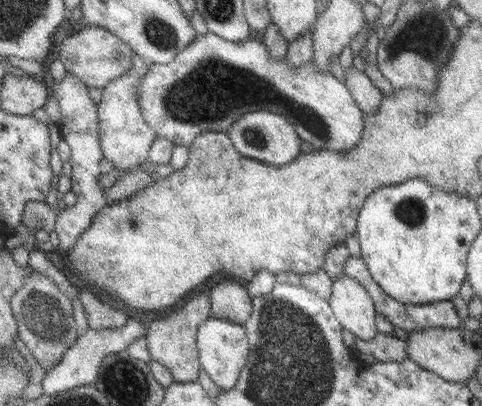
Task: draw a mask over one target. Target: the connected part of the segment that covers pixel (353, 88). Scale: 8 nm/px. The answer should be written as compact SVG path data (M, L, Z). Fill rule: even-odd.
M354 67L346 68L343 83L363 115L376 113L382 93L373 85L367 75Z

